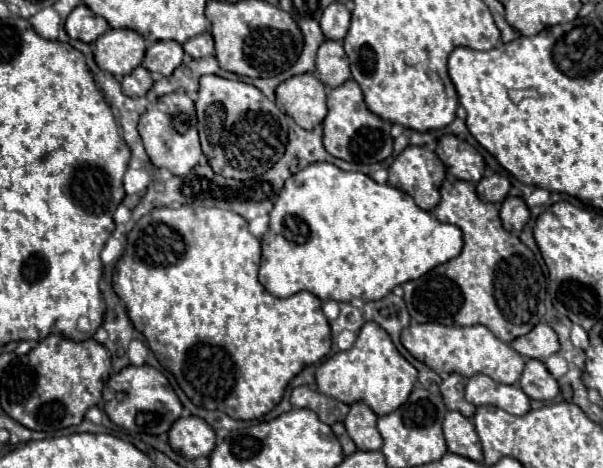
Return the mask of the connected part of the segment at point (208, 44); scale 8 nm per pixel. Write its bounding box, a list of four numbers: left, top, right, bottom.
[183,32,213,58]

